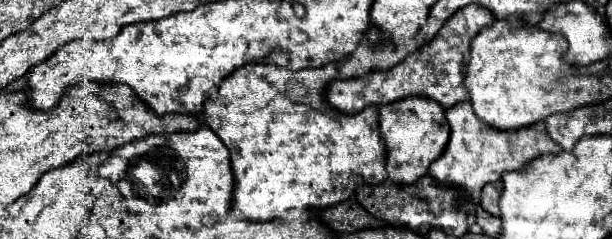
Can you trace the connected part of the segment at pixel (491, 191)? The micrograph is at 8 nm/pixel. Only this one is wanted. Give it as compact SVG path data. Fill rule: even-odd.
M496 180L494 184L488 184L488 186L484 186L484 190L482 190L482 200L480 200L480 204L482 204L482 208L484 208L486 212L490 212L490 214L494 214L494 216L500 214L500 212L498 212L498 196L500 196L500 192L502 192L502 180Z

